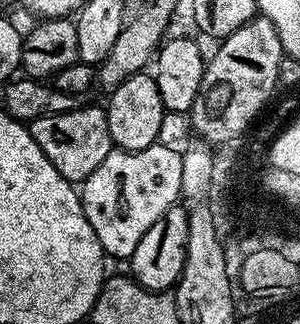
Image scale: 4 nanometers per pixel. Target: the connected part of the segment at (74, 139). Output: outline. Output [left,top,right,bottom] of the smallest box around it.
[28,106,114,185]

